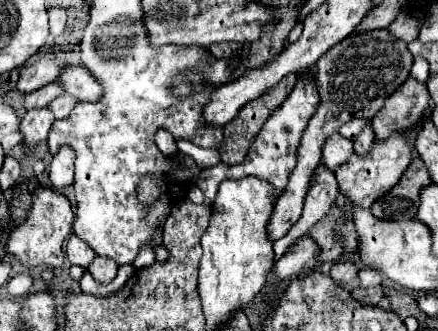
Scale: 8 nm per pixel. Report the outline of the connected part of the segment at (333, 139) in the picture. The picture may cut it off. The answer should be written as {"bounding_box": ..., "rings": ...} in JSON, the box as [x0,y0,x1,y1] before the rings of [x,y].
{"bounding_box":[323,133,353,169],"rings":[[[339,133],[331,135],[323,147],[323,163],[329,169],[335,169],[335,167],[347,163],[347,159],[351,155],[353,155],[353,141]]]}

